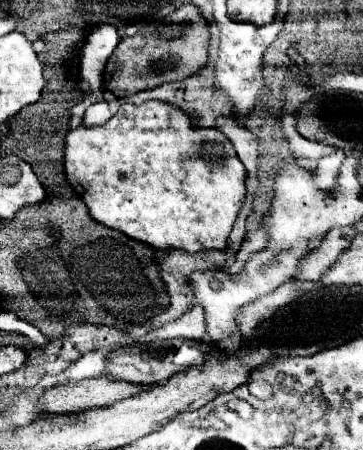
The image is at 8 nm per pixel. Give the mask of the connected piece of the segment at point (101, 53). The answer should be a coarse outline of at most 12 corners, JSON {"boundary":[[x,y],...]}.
{"boundary":[[96,26],[86,36],[80,76],[92,86],[72,108],[84,116],[102,98],[102,72],[118,40],[118,30]]}

